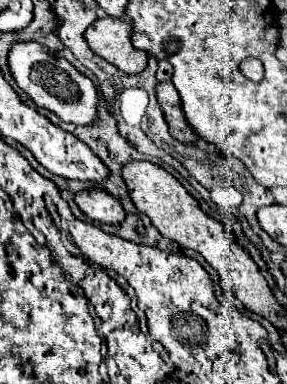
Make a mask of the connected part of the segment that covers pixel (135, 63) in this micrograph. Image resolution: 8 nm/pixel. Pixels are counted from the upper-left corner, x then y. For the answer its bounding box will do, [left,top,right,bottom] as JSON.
[85,16,149,76]

